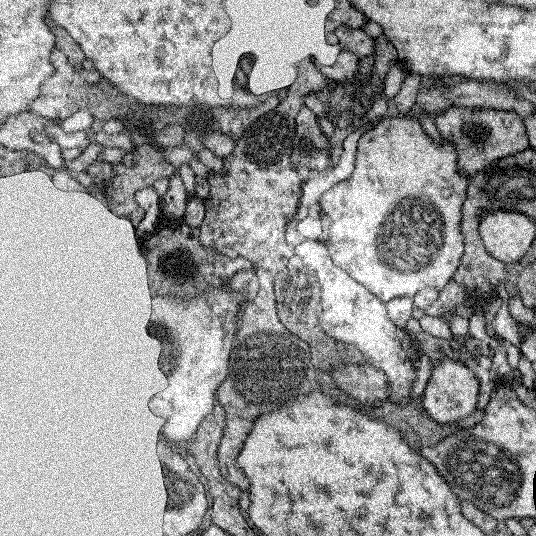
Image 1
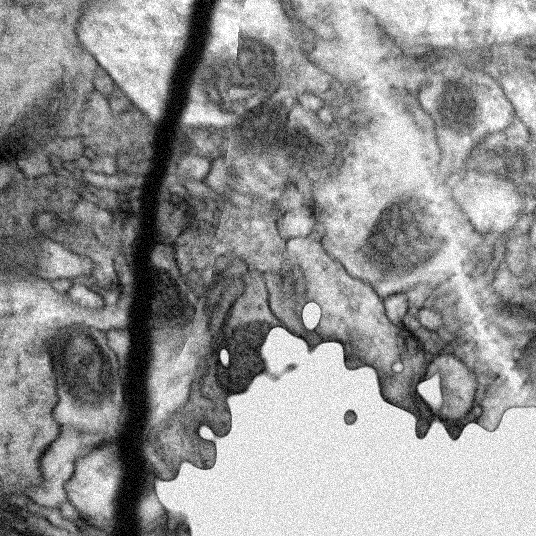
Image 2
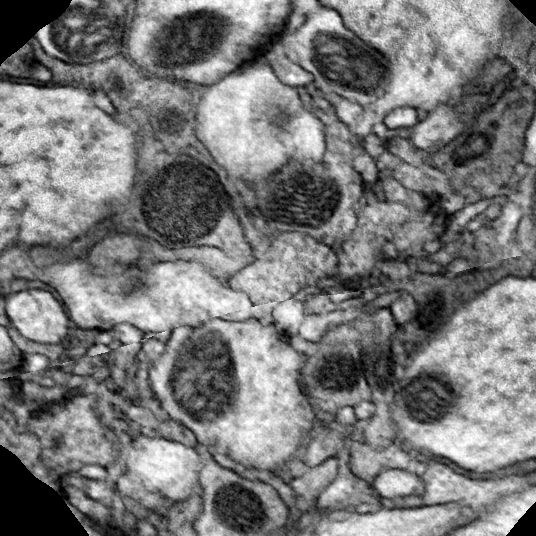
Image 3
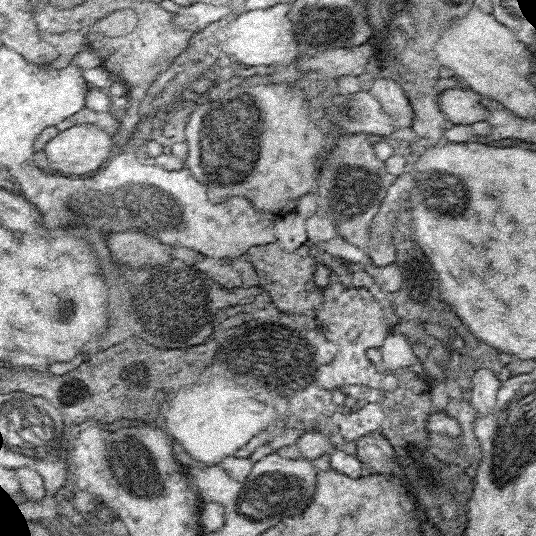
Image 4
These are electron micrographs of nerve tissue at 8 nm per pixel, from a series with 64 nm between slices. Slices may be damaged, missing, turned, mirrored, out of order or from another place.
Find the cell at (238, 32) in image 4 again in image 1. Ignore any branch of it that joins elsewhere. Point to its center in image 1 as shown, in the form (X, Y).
(507, 235)

